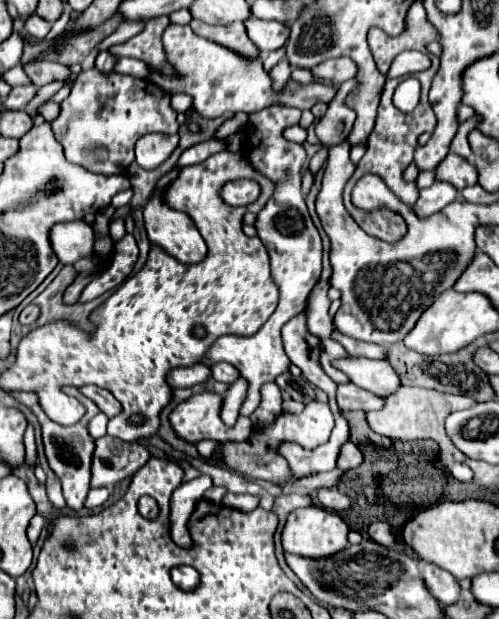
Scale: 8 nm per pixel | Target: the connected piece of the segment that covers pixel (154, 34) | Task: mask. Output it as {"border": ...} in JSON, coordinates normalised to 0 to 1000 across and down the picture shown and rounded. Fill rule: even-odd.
{"border":[[[317,27],[309,34],[293,37],[293,47],[285,53],[277,53],[273,60],[265,60],[261,66],[224,76],[220,82],[240,89],[240,92],[257,92],[257,89],[297,89],[297,92],[265,92],[265,95],[281,95],[301,108],[317,108],[317,115],[325,121],[349,124],[353,115],[349,108],[333,99],[329,79],[325,79],[325,50],[337,40],[337,27]]]}

